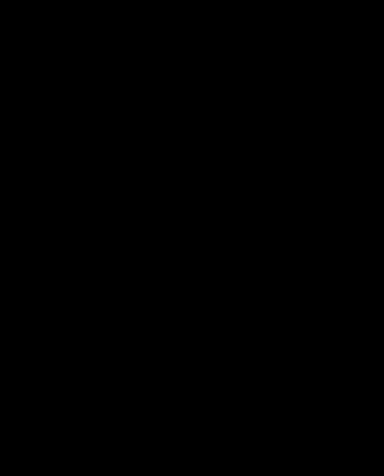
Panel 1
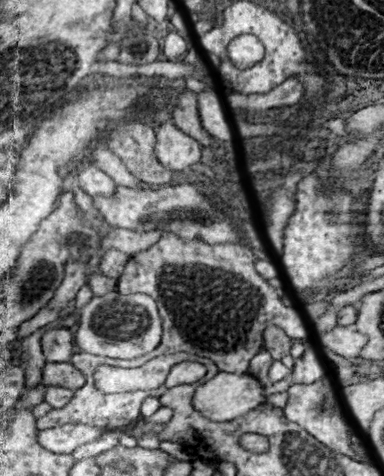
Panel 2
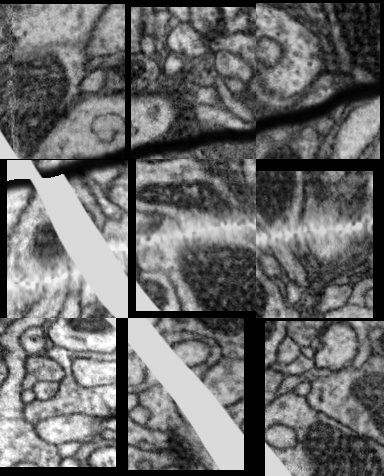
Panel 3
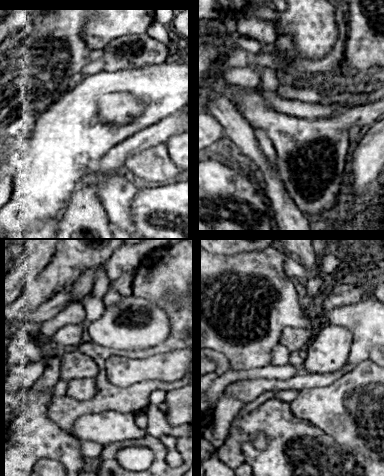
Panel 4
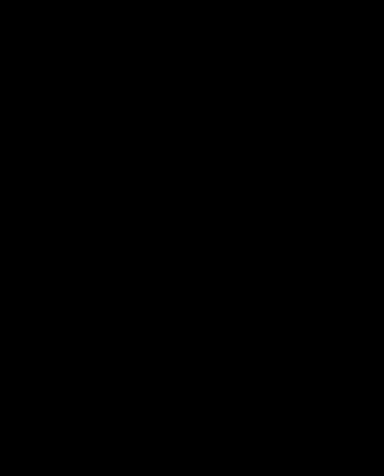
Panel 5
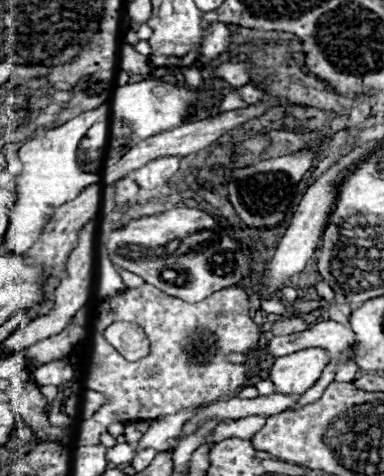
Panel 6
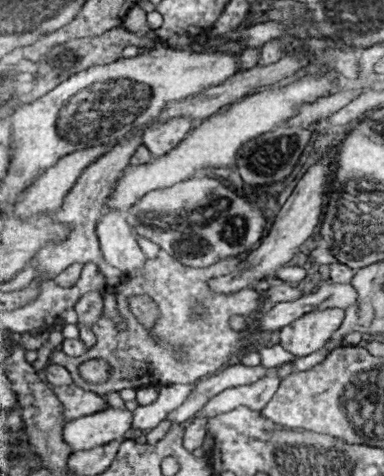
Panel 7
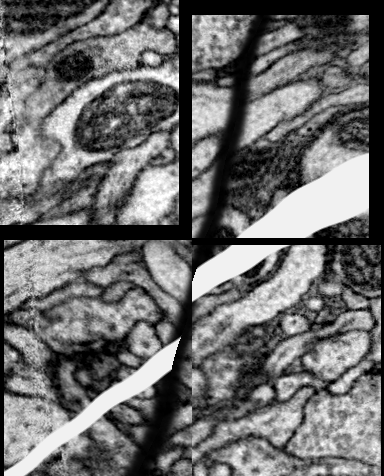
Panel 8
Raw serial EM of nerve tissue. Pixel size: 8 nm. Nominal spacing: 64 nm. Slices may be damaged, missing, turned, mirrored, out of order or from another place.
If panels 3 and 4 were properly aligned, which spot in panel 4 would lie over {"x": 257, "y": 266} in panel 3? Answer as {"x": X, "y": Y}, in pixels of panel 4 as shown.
{"x": 274, "y": 267}

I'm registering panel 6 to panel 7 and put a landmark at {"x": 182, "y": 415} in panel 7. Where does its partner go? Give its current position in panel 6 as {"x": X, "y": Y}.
{"x": 168, "y": 447}

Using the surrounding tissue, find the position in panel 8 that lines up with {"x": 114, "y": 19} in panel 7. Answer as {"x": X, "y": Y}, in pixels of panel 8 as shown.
{"x": 132, "y": 20}

